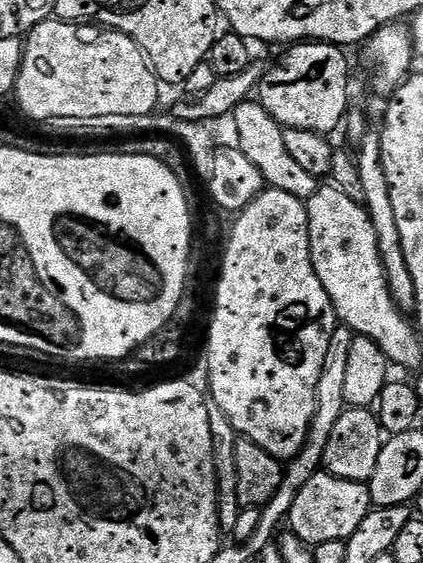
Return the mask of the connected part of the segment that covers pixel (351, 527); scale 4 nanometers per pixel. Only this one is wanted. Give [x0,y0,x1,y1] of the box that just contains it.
[287,473,372,545]

